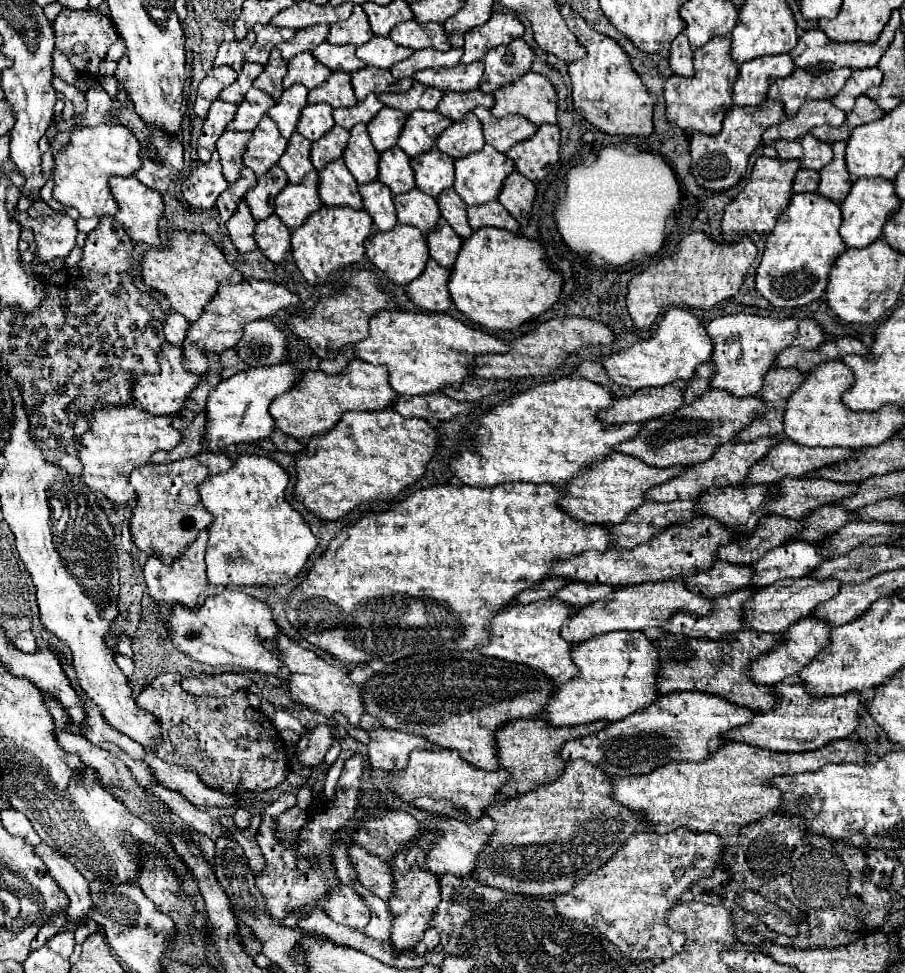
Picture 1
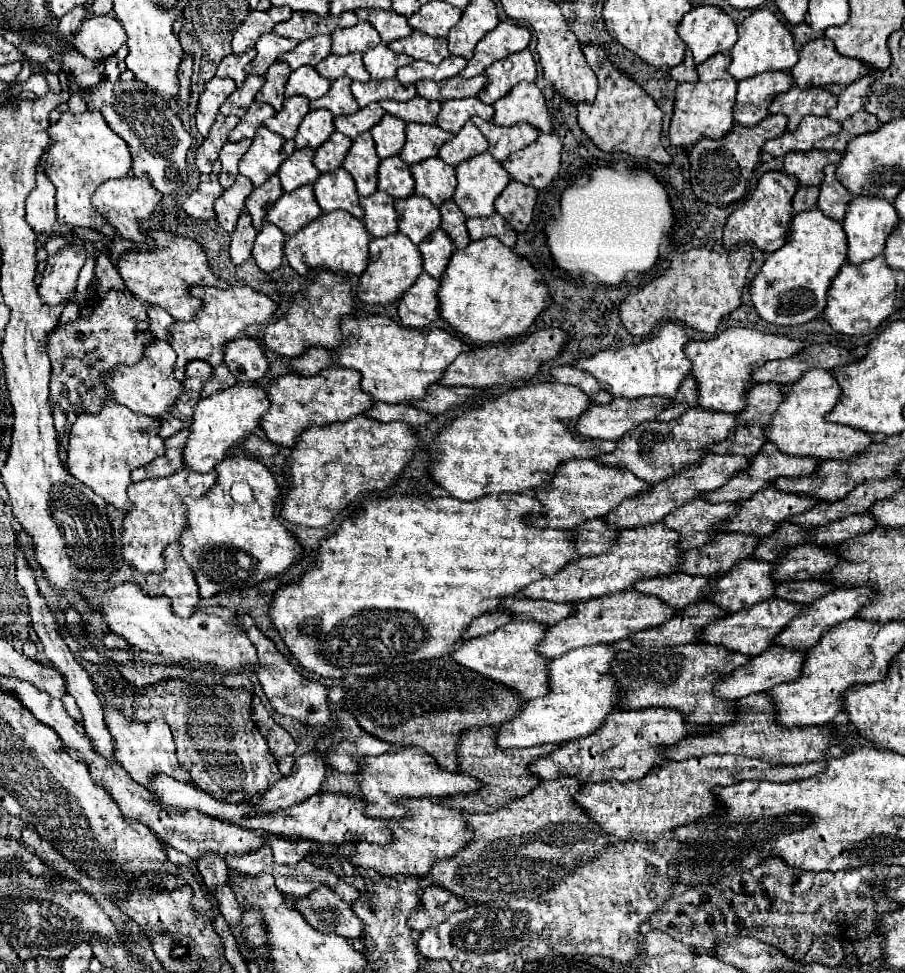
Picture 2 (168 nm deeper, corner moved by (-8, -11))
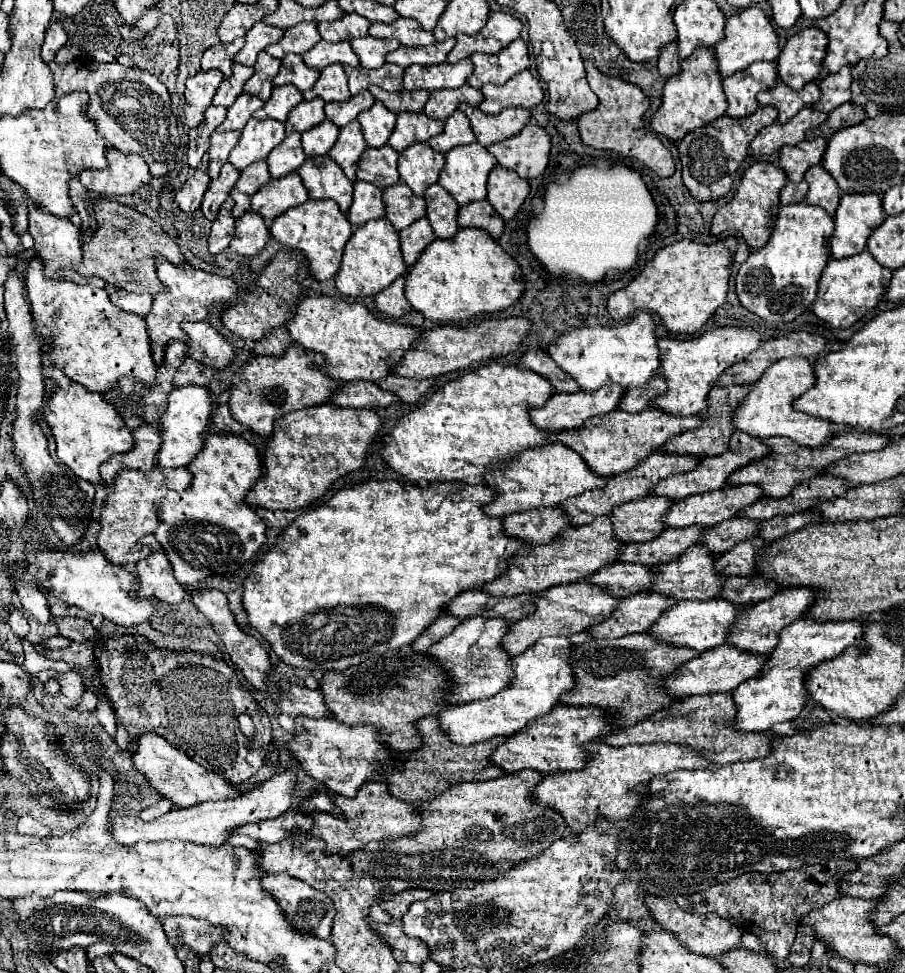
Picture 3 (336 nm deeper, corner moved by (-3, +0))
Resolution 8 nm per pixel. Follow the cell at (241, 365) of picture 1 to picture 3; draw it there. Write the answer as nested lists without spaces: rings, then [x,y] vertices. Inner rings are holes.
[[[186,358],[174,376],[174,386],[190,386],[190,384],[208,386],[212,376],[214,370],[210,366],[206,366],[204,362],[194,362],[194,358]]]

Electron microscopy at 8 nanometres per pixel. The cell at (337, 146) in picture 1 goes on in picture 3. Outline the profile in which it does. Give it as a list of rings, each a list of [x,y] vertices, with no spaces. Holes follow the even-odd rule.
[[[324,120],[322,124],[306,130],[302,134],[302,148],[306,156],[326,156],[334,142],[340,136],[340,128],[334,126],[330,120]]]

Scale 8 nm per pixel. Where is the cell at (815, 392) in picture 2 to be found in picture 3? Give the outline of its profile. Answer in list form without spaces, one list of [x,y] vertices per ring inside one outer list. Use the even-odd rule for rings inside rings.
[[[782,358],[774,362],[764,376],[752,386],[750,394],[744,398],[740,408],[734,414],[736,430],[748,432],[756,438],[772,438],[784,436],[800,446],[824,446],[834,436],[834,422],[826,422],[822,418],[814,418],[810,414],[802,414],[794,410],[794,400],[800,398],[816,384],[816,372],[810,360],[806,358]]]

